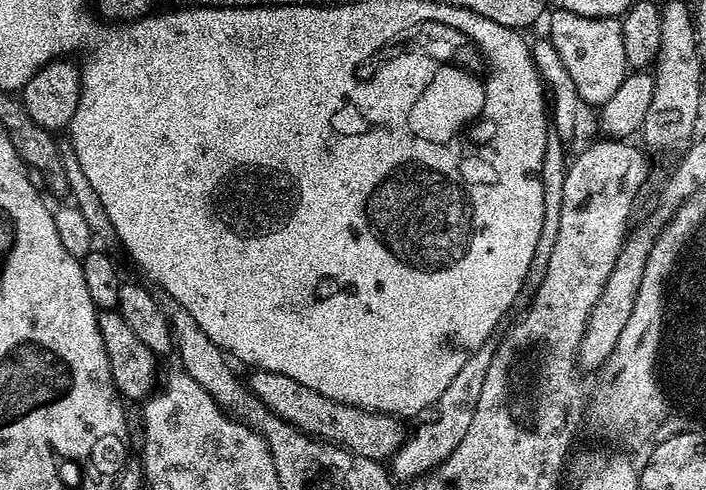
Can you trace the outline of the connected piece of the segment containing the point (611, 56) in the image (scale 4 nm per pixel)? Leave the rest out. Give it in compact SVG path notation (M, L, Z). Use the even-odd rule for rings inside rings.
M561 8L551 14L552 17L547 17L547 39L551 40L554 50L558 50L558 58L562 58L566 70L570 70L570 78L574 78L574 87L578 89L585 105L601 106L609 102L630 72L625 47L622 46L621 21L615 16L590 18L582 14L570 14L570 10Z

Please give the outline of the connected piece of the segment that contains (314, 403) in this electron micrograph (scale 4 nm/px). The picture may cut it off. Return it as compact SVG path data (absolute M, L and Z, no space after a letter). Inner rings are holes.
M255 369L251 373L252 377L247 377L248 388L256 395L274 415L290 422L299 432L304 432L308 436L315 436L318 440L329 440L331 444L338 444L341 448L349 448L354 454L362 458L371 460L387 461L395 452L404 445L406 439L406 428L402 425L401 417L387 416L385 412L371 412L365 408L355 408L346 402L334 402L334 398L326 398L326 394L318 394L318 390L310 390L310 386L302 386L302 382L297 382L295 378L286 378L286 374L274 374L270 370Z

